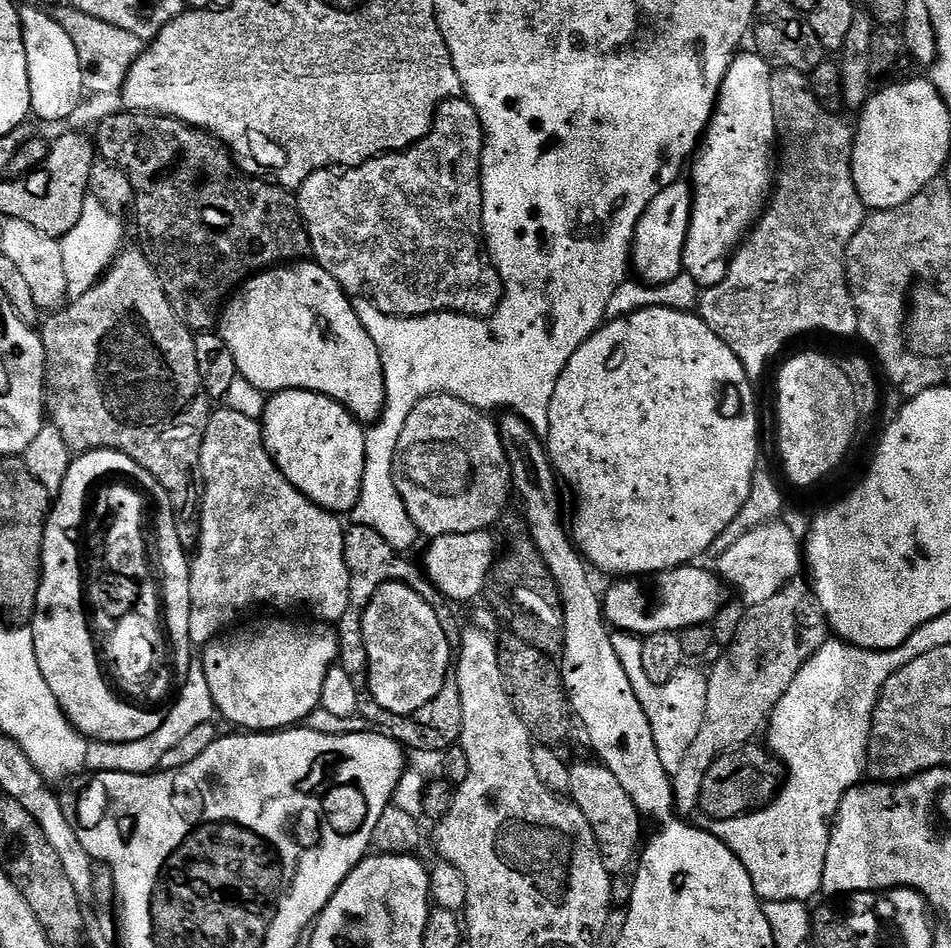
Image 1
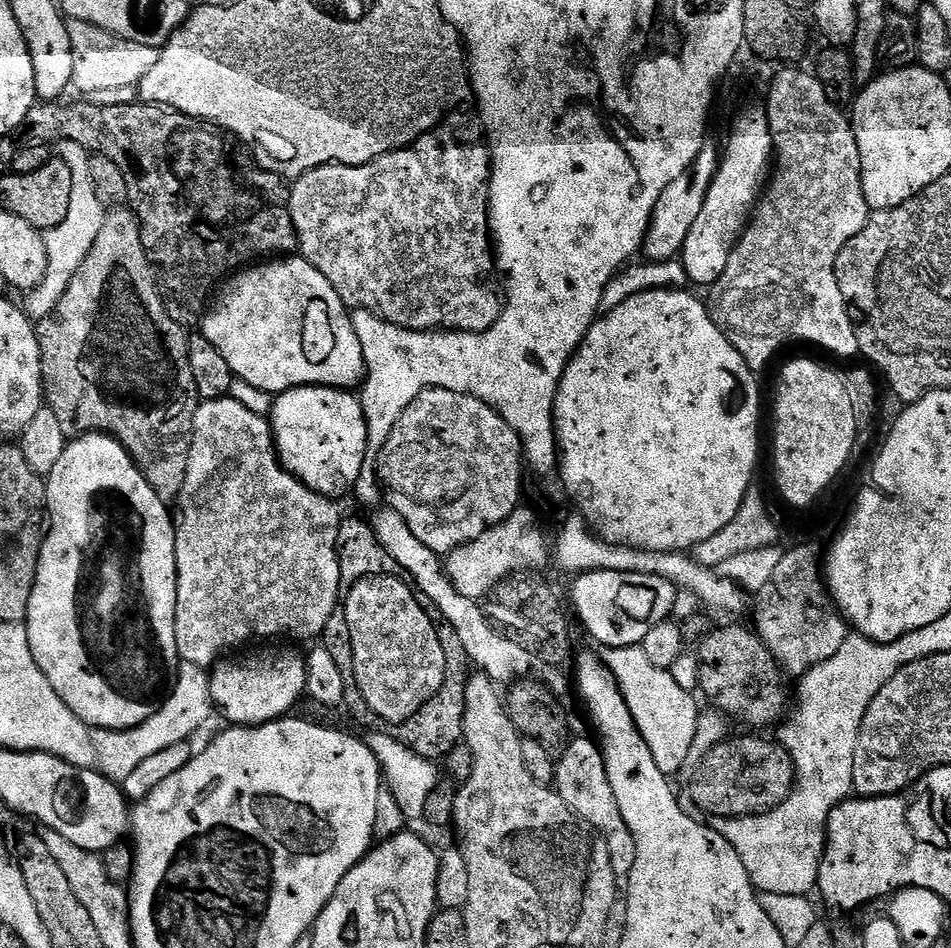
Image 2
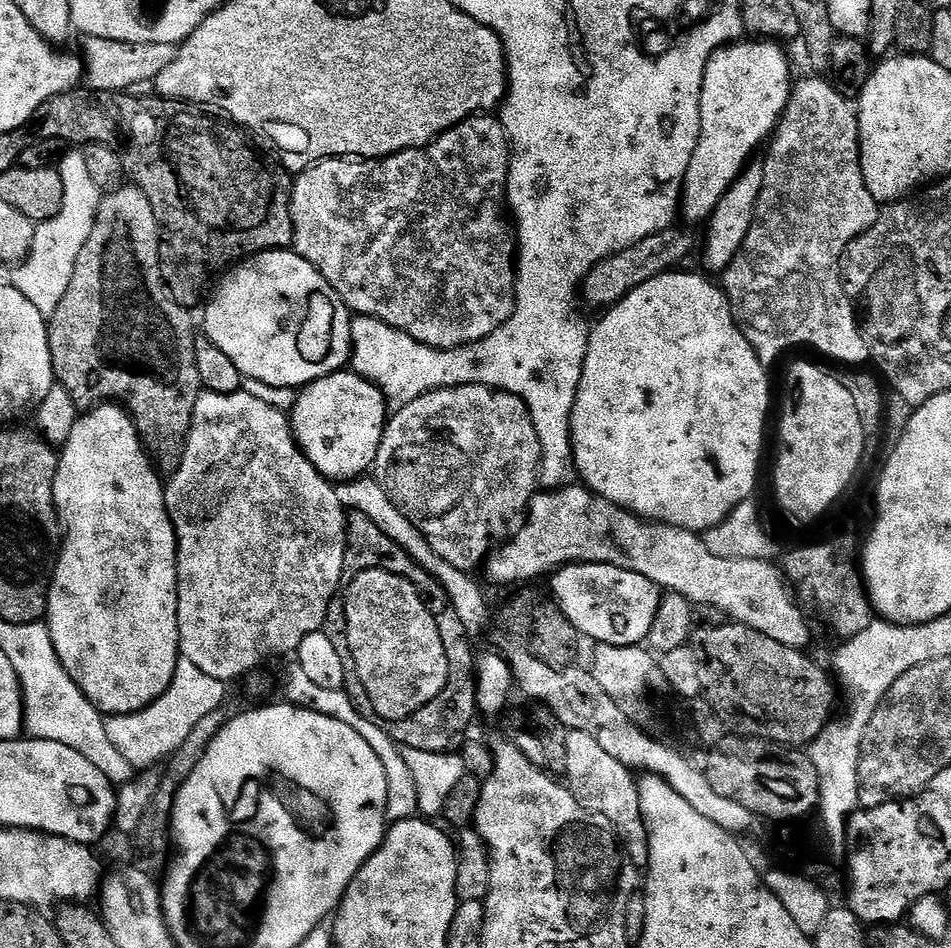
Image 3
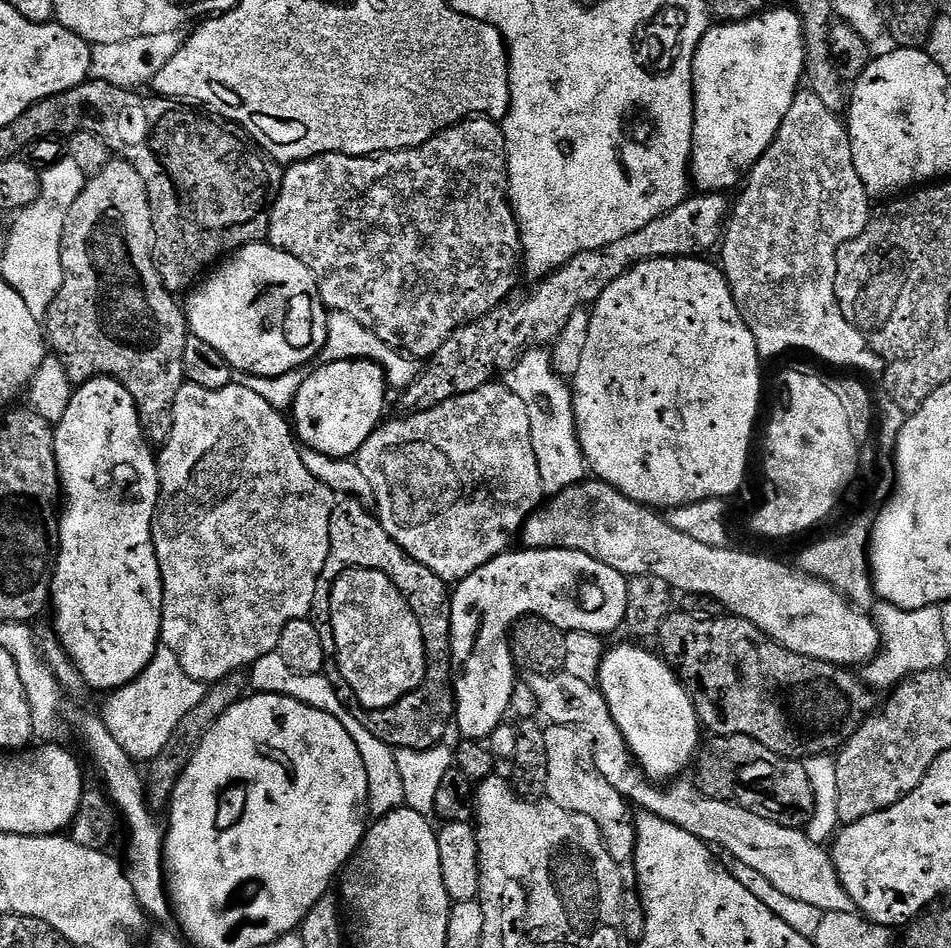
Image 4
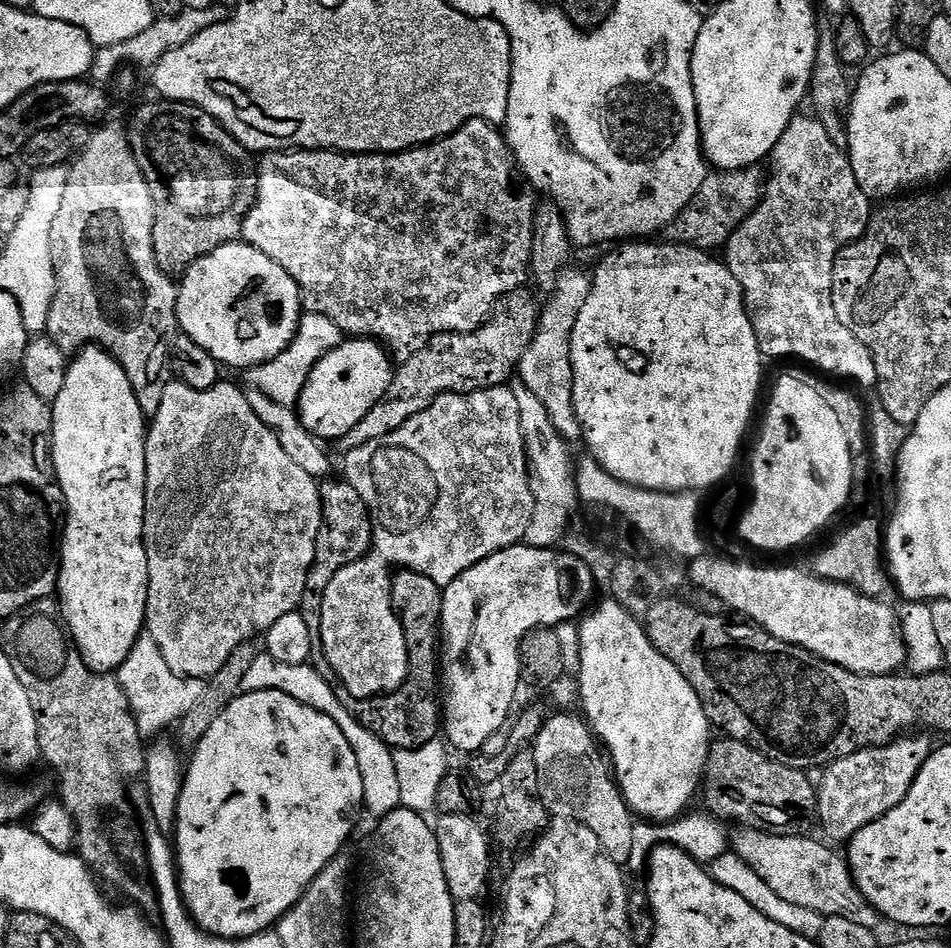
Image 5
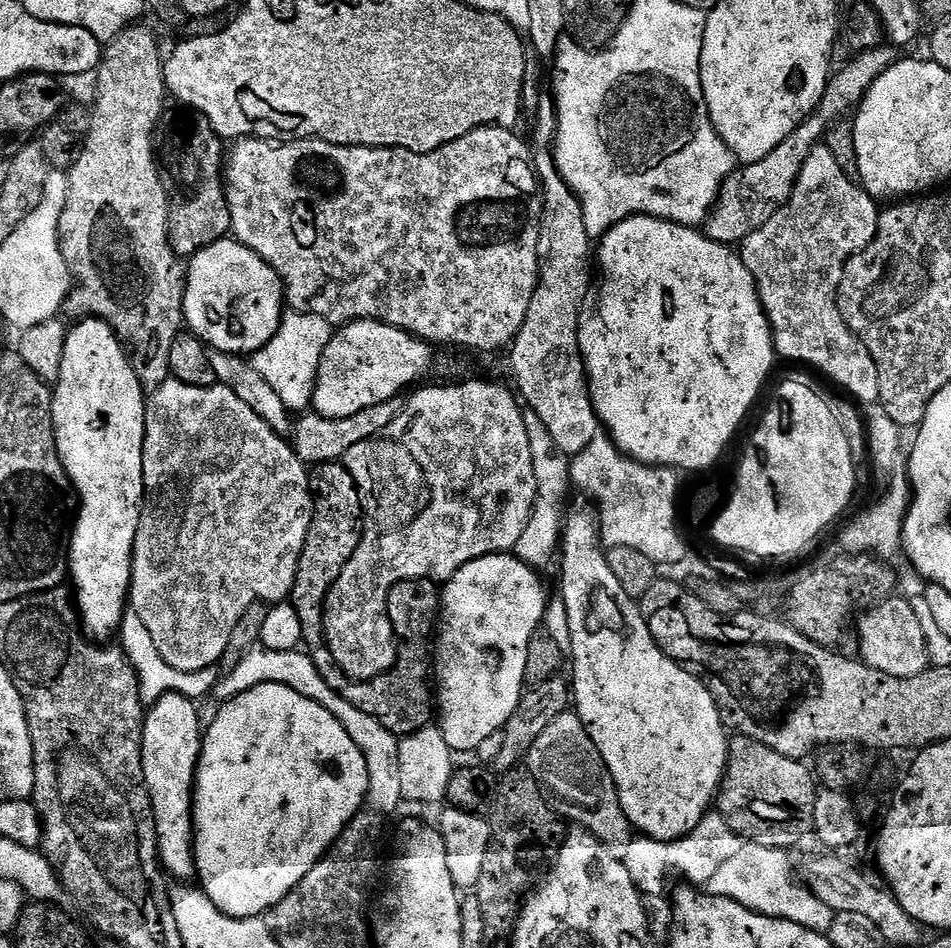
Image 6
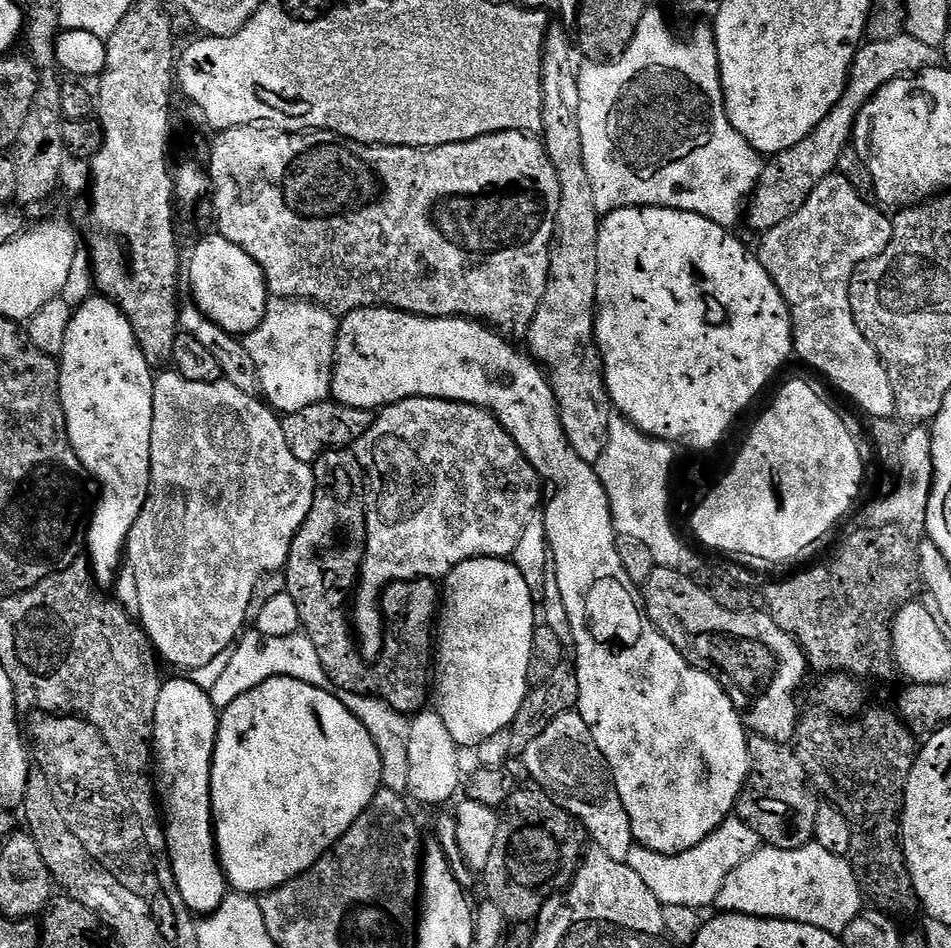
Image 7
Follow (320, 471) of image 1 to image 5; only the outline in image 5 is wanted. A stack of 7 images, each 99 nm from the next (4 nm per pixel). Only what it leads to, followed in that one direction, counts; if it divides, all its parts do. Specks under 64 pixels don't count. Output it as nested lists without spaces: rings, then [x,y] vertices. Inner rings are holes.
[[[371,338],[345,339],[325,354],[309,375],[298,403],[299,418],[307,435],[320,442],[323,442],[322,440],[338,442],[346,434],[350,434],[350,430],[354,430],[354,426],[358,426],[358,422],[362,422],[362,418],[366,418],[370,410],[374,410],[374,406],[391,386],[394,375],[394,363],[392,364],[391,359],[393,360],[393,357],[386,351],[385,345]]]

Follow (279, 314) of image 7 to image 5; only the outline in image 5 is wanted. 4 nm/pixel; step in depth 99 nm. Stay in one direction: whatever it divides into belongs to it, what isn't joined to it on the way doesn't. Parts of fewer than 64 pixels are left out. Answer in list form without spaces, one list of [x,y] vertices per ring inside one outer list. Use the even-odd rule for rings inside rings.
[[[317,312],[305,313],[301,317],[300,328],[291,346],[278,358],[252,367],[252,380],[248,386],[262,392],[278,404],[295,407],[314,366],[325,354],[340,345],[343,338],[340,327],[330,317]]]

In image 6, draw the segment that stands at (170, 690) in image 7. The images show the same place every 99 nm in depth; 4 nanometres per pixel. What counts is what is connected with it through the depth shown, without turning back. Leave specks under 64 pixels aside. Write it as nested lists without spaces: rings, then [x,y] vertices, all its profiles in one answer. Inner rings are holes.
[[[166,693],[147,709],[140,743],[144,785],[148,787],[156,823],[156,848],[160,851],[163,871],[176,882],[188,882],[197,875],[192,798],[196,786],[196,767],[200,765],[202,724],[200,728],[200,716],[195,706],[185,696]]]

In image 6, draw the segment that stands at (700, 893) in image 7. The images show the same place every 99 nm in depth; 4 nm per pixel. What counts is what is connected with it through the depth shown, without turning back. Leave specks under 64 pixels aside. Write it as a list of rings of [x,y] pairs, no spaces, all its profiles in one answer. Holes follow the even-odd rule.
[[[711,819],[701,820],[695,832],[688,833],[681,840],[650,840],[647,838],[633,838],[629,848],[623,852],[622,859],[626,870],[630,870],[630,878],[636,883],[645,897],[660,896],[664,887],[668,884],[671,876],[681,876],[681,881],[692,886],[707,885],[708,880],[730,858],[736,853],[738,838],[731,830],[723,826],[717,826],[711,832]]]

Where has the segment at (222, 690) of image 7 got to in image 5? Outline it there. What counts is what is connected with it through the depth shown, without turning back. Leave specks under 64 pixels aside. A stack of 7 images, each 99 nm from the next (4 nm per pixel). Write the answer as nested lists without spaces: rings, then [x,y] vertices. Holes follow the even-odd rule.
[[[257,654],[249,672],[246,673],[246,678],[242,678],[242,693],[246,692],[281,692],[314,710],[326,713],[342,730],[345,739],[356,752],[364,779],[363,807],[367,811],[369,808],[376,818],[383,818],[395,808],[401,807],[398,770],[392,752],[383,740],[377,738],[364,725],[359,715],[352,716],[351,710],[336,697],[335,690],[324,681],[322,673],[315,672],[308,664],[287,664],[278,662],[273,656]]]

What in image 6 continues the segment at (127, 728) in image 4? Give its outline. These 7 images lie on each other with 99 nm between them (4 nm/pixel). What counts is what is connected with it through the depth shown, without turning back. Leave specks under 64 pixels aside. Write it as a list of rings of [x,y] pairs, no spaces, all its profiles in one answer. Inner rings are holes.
[[[132,607],[125,609],[123,622],[120,624],[118,640],[124,655],[131,662],[132,668],[135,669],[136,676],[139,678],[140,700],[146,706],[155,704],[168,692],[178,693],[191,700],[199,700],[198,698],[207,693],[209,695],[215,689],[222,675],[218,666],[206,667],[204,670],[192,672],[176,670],[170,666],[162,658],[162,654],[158,653],[158,648],[154,645],[150,632],[143,625],[142,618],[138,617],[138,612]]]

